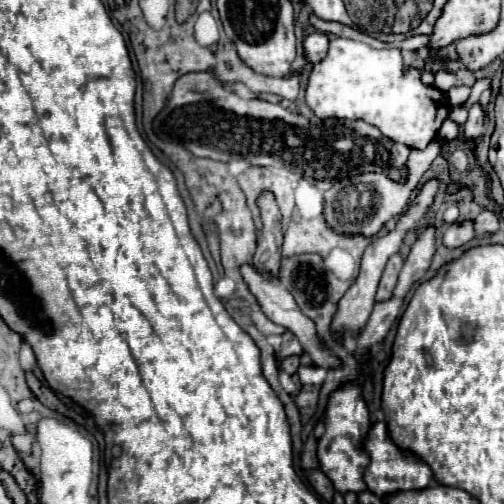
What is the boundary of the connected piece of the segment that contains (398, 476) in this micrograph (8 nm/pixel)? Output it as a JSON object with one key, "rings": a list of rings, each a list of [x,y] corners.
{"rings":[[[382,421],[374,423],[368,431],[368,439],[364,441],[364,451],[368,451],[370,457],[370,465],[366,467],[364,473],[364,481],[368,485],[368,489],[374,495],[390,495],[396,491],[408,491],[408,489],[424,489],[432,483],[432,471],[430,467],[420,461],[418,457],[402,451],[400,447],[396,447],[388,435],[388,429]]]}

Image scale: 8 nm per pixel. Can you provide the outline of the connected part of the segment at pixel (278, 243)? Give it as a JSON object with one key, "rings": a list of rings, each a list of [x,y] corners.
{"rings":[[[262,191],[256,203],[262,217],[262,231],[254,255],[254,267],[260,271],[268,271],[270,277],[278,277],[282,247],[282,213],[272,191]]]}

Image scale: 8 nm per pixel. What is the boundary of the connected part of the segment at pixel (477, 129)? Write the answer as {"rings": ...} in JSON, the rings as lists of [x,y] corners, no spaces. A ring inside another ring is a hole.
{"rings":[[[474,105],[474,107],[470,109],[468,121],[466,121],[464,127],[462,127],[462,129],[464,129],[464,139],[466,139],[466,141],[470,141],[470,139],[474,139],[474,137],[478,137],[478,135],[484,133],[482,117],[484,117],[484,113],[482,113],[480,105]]]}

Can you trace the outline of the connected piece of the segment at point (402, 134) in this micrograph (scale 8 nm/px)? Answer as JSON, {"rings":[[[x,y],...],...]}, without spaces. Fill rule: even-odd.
{"rings":[[[340,37],[330,39],[328,55],[314,65],[306,87],[306,103],[320,119],[364,119],[392,141],[412,149],[426,149],[450,111],[440,89],[426,87],[416,69],[404,69],[398,49],[372,49],[366,43]]]}

